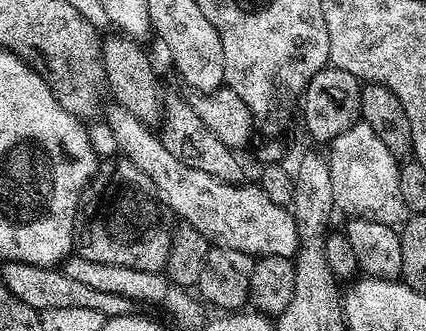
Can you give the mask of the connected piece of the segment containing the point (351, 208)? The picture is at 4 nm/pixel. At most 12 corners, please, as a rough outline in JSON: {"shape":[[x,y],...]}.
{"shape":[[372,125],[328,144],[334,206],[391,225],[407,218],[399,164]]}

